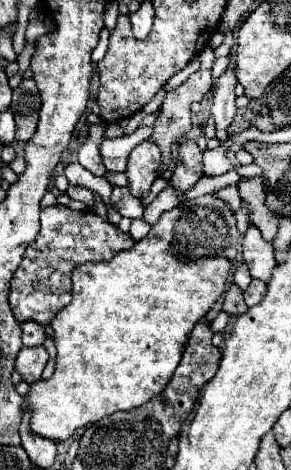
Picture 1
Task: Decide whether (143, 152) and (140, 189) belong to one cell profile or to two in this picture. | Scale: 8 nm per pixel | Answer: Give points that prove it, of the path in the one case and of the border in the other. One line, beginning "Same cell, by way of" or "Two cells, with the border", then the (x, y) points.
Same cell, by way of (137, 176)

